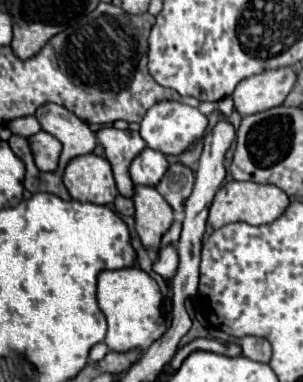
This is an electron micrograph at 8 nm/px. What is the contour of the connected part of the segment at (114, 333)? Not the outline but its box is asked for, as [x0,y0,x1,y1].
[98,267,166,351]

